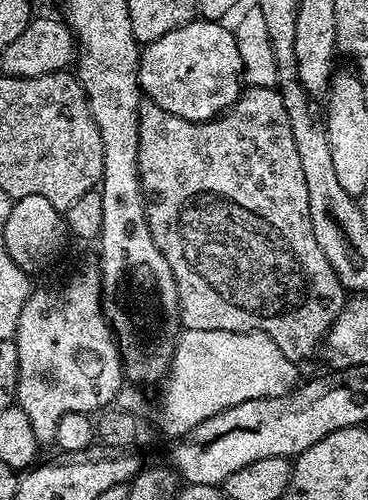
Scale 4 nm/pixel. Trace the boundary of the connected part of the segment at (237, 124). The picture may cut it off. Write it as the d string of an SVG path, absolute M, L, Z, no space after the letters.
M272 86L242 89L241 95L224 114L206 122L183 120L183 116L175 116L159 108L159 104L142 101L139 108L137 171L141 177L141 189L149 201L145 208L145 215L149 217L149 231L171 268L171 276L175 276L180 325L186 330L226 330L240 334L258 330L271 336L275 344L279 344L279 352L283 352L290 362L301 364L304 358L311 357L313 349L322 345L329 327L345 307L347 291L343 284L339 284L339 276L335 276L335 268L331 268L327 256L323 256L319 240L315 240L315 232L311 228L311 208L307 208L307 183L303 181L303 167L299 165L295 136L291 136L291 120L287 120L287 108L281 99L280 90Z

